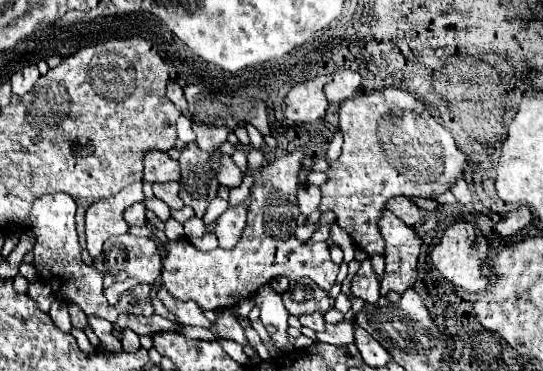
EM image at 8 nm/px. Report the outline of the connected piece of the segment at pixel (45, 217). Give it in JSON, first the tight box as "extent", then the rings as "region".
{"extent":[30,193,154,323],"region":[[[52,193],[52,195],[44,195],[38,201],[34,201],[32,211],[30,211],[30,227],[36,235],[34,267],[38,271],[38,279],[48,283],[60,301],[66,299],[70,303],[76,303],[82,307],[82,311],[86,315],[100,315],[110,323],[114,323],[120,313],[152,315],[154,313],[154,305],[150,301],[152,285],[146,285],[146,283],[136,285],[130,291],[126,291],[114,307],[110,307],[106,303],[106,297],[102,293],[102,285],[98,283],[98,277],[102,277],[102,275],[92,265],[86,265],[80,259],[74,215],[76,215],[76,203],[66,193]]]}

